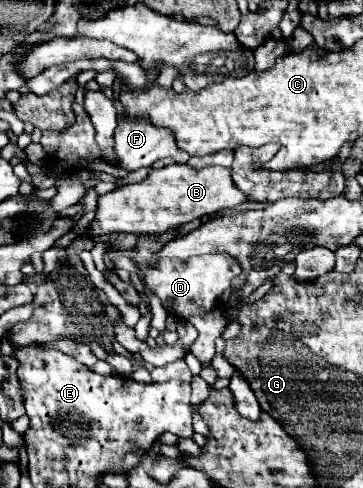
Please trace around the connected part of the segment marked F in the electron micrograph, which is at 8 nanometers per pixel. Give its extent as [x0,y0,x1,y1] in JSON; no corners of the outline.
[114,119,190,171]

